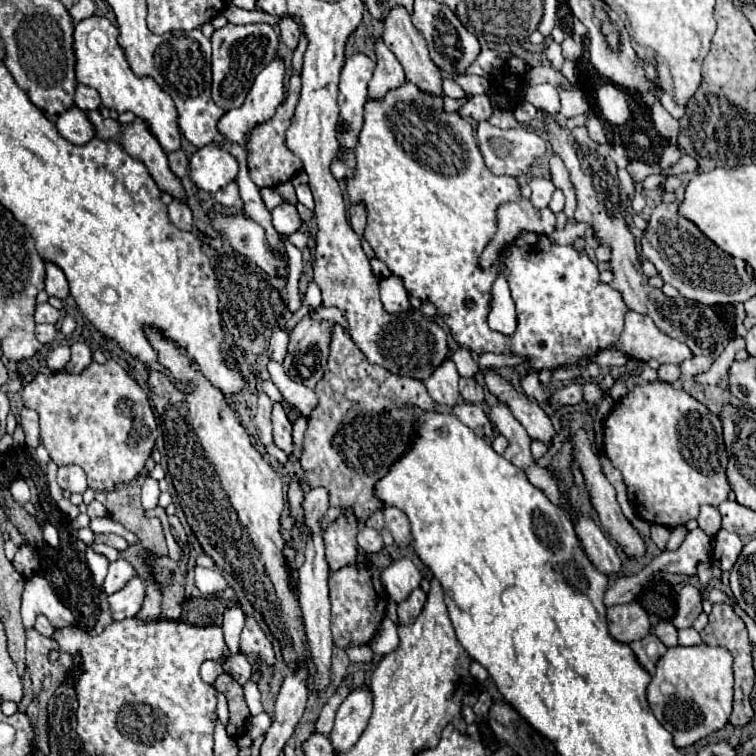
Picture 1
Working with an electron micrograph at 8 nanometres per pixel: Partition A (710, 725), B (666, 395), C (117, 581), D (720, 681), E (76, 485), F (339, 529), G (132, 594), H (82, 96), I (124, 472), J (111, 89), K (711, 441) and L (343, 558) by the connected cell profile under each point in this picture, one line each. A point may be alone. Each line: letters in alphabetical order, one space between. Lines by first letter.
A D
B K
C
E
F L
G
H
I
J

